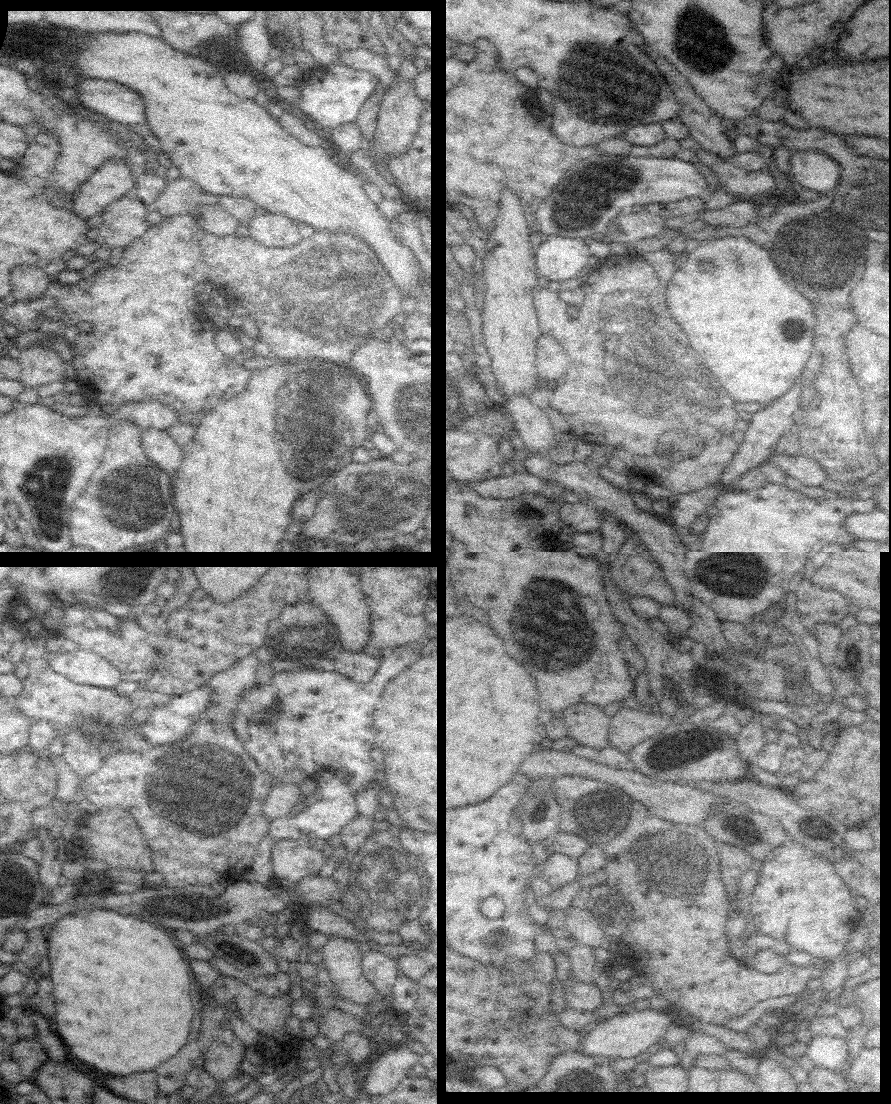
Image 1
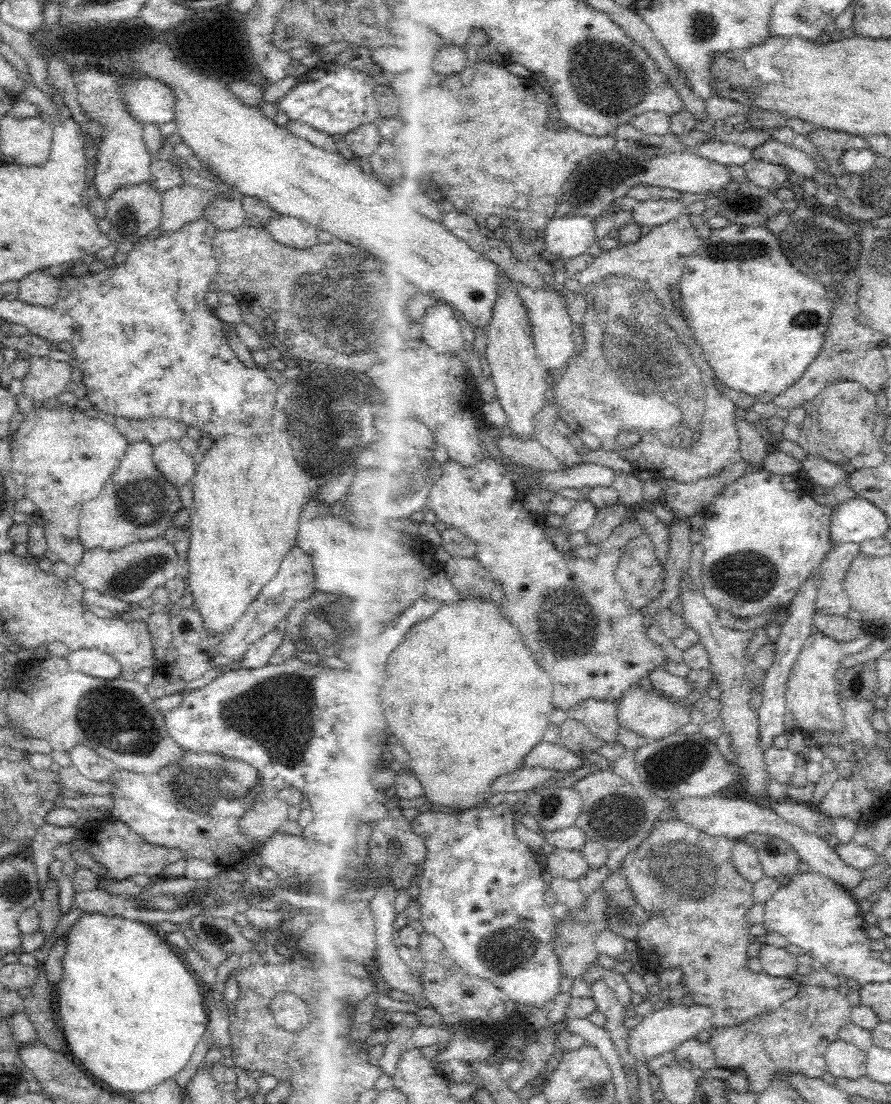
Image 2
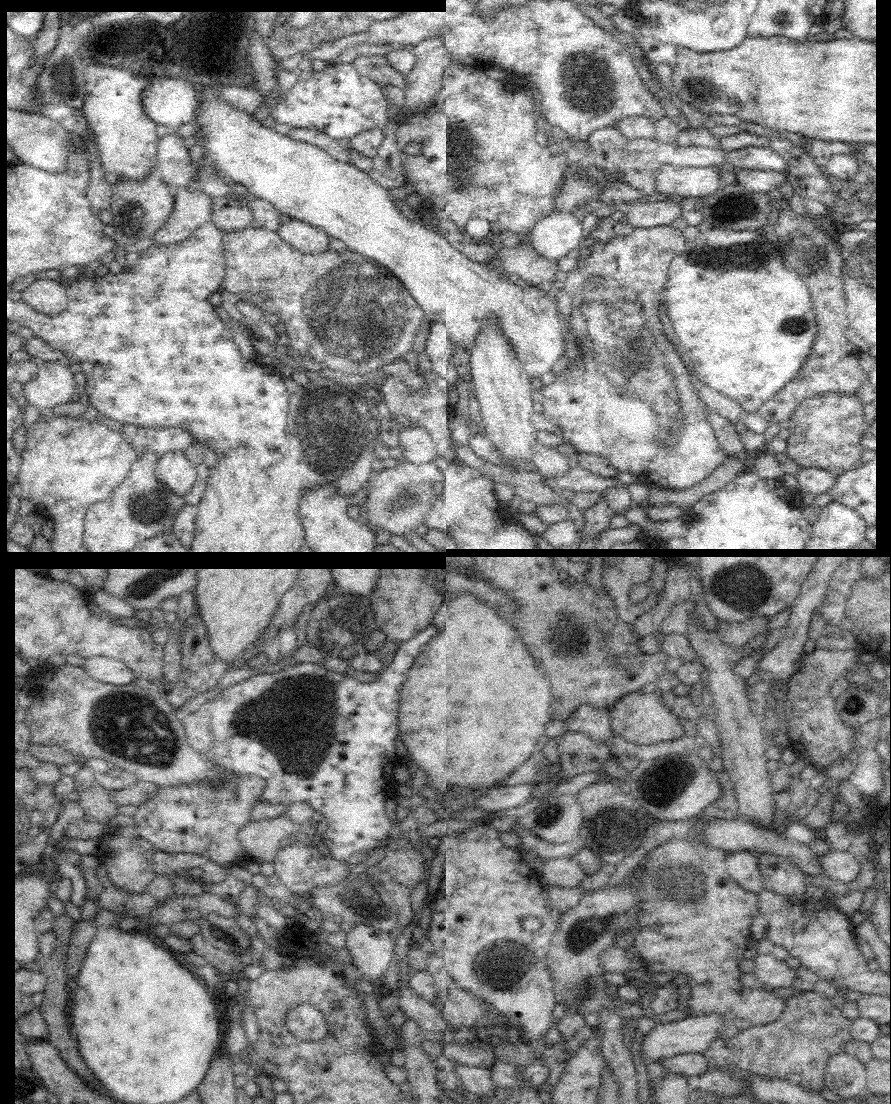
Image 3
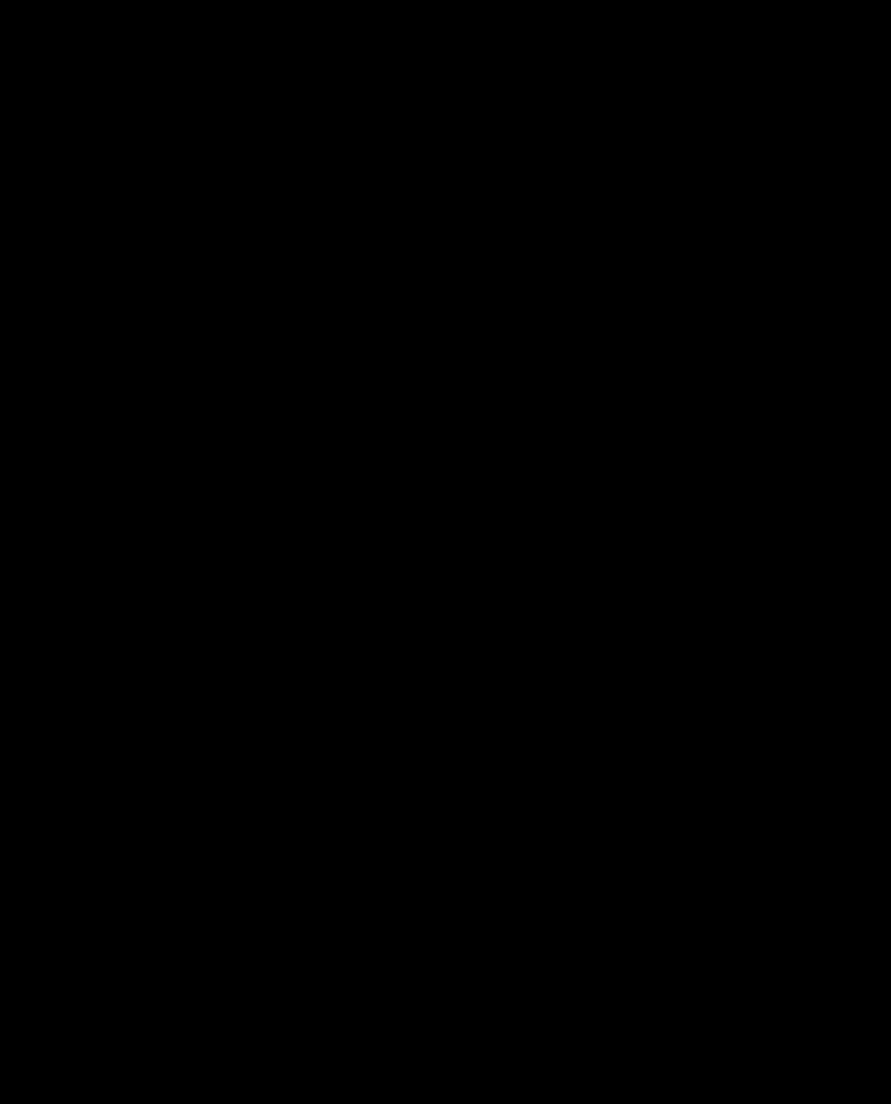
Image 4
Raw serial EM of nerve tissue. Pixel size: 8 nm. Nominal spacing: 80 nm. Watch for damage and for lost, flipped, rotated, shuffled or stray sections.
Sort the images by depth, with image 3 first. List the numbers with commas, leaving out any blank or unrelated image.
3, 2, 1

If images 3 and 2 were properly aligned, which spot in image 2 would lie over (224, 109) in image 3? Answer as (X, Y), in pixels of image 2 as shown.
(216, 107)

